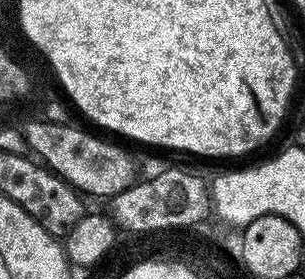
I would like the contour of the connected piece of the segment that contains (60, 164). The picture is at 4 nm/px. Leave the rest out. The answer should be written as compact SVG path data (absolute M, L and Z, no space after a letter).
M37 117L24 127L25 146L61 179L69 181L83 196L113 197L128 189L136 179L136 163L134 159L130 160L129 153L98 135L89 135L72 126L47 122L46 119Z

